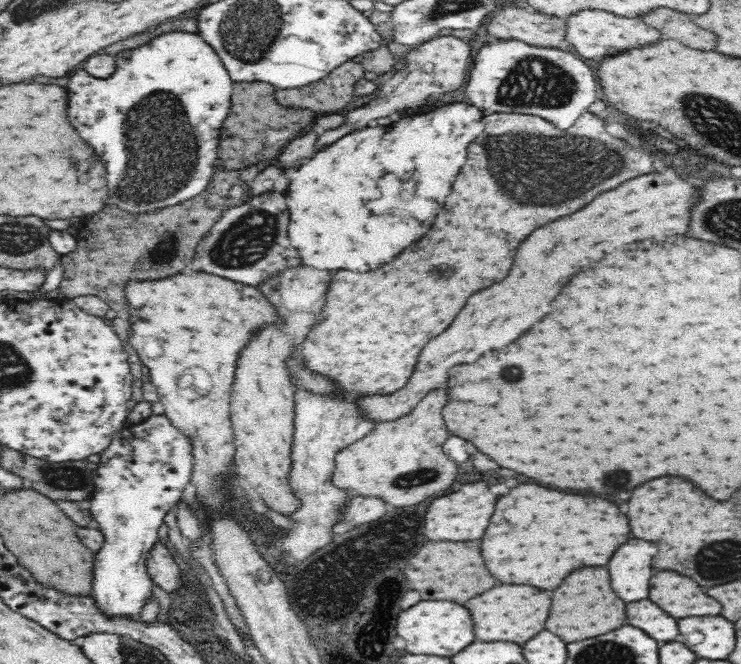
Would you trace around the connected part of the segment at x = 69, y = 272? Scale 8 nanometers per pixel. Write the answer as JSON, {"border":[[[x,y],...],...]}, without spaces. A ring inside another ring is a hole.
{"border":[[[217,165],[210,186],[197,198],[175,205],[156,213],[132,215],[106,206],[102,212],[81,219],[72,234],[78,240],[72,254],[60,256],[64,277],[57,289],[63,298],[94,295],[108,303],[116,312],[112,319],[112,330],[119,340],[129,343],[130,303],[127,299],[128,281],[156,281],[168,278],[170,274],[188,271],[196,247],[208,234],[226,207],[248,202],[251,197],[248,182],[242,181],[238,171]],[[242,188],[246,192],[240,201],[230,196],[228,190]]]}

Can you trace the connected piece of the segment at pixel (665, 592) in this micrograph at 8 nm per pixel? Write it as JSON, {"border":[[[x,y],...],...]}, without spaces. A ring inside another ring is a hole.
{"border":[[[656,572],[650,578],[648,598],[672,618],[720,614],[720,604],[714,598],[706,596],[696,582],[676,572]]]}

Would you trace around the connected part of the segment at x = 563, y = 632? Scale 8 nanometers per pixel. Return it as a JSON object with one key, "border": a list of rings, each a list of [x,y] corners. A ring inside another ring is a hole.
{"border":[[[580,568],[568,574],[568,578],[550,594],[550,598],[552,610],[546,620],[546,630],[560,636],[566,644],[584,638],[594,638],[606,634],[610,628],[620,628],[626,624],[624,602],[620,602],[612,592],[606,568]],[[616,602],[620,606],[616,606]]]}

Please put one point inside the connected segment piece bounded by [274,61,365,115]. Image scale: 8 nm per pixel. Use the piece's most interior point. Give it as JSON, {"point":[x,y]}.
{"point":[331,94]}

